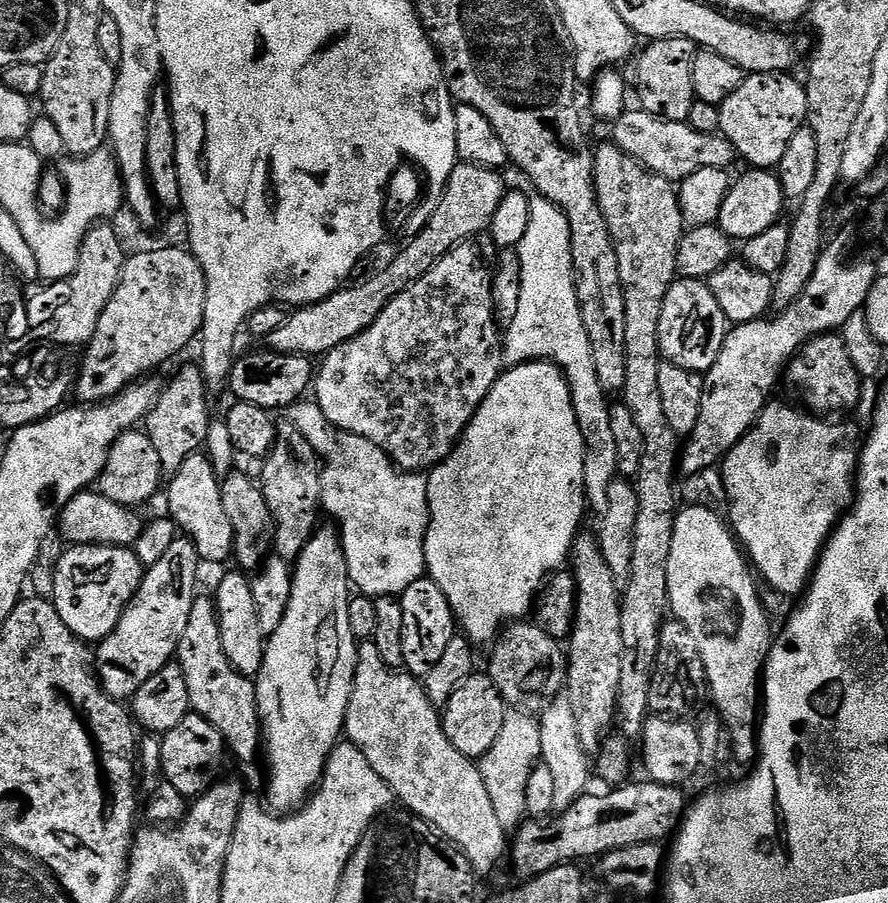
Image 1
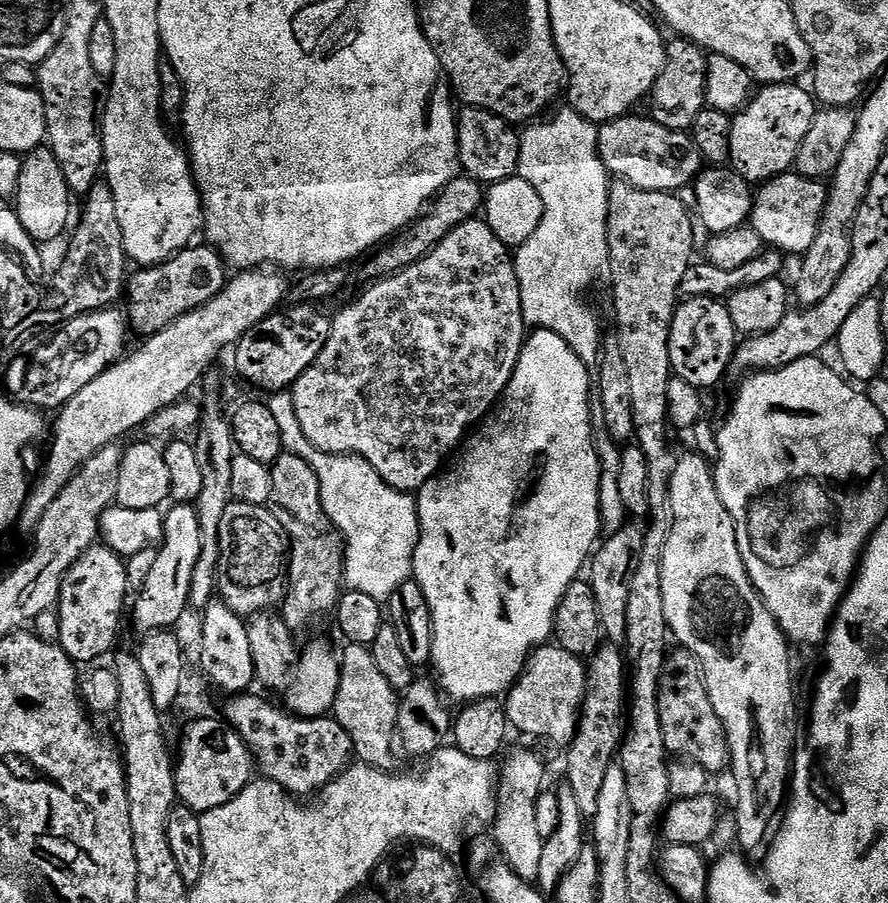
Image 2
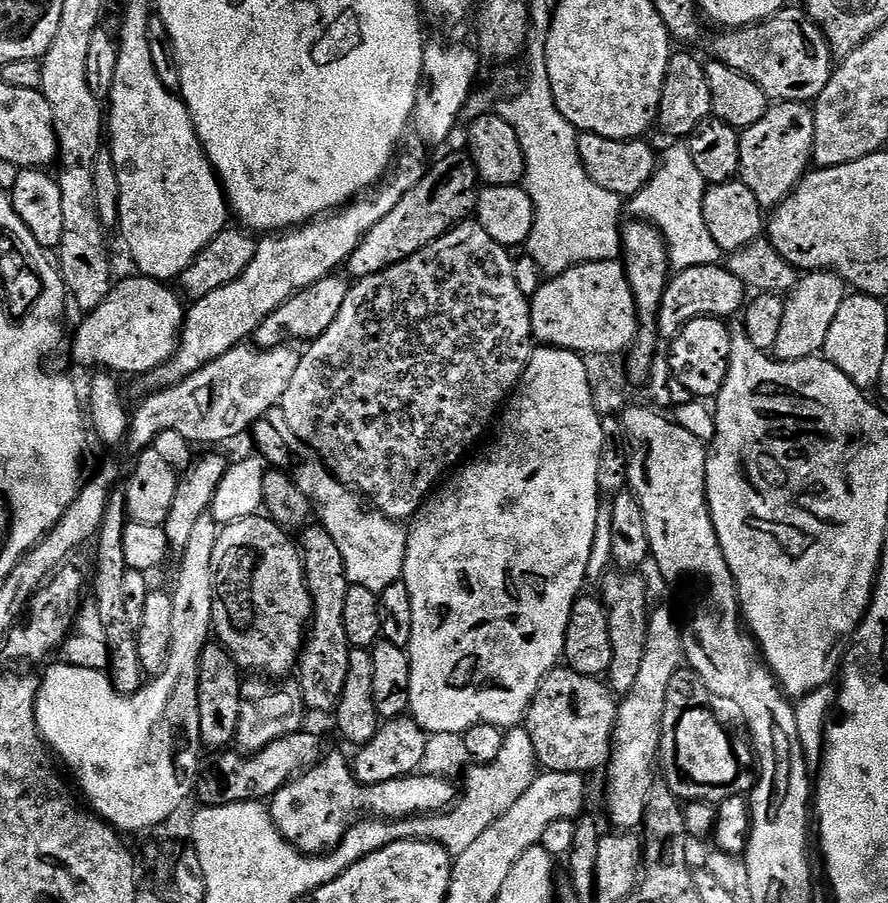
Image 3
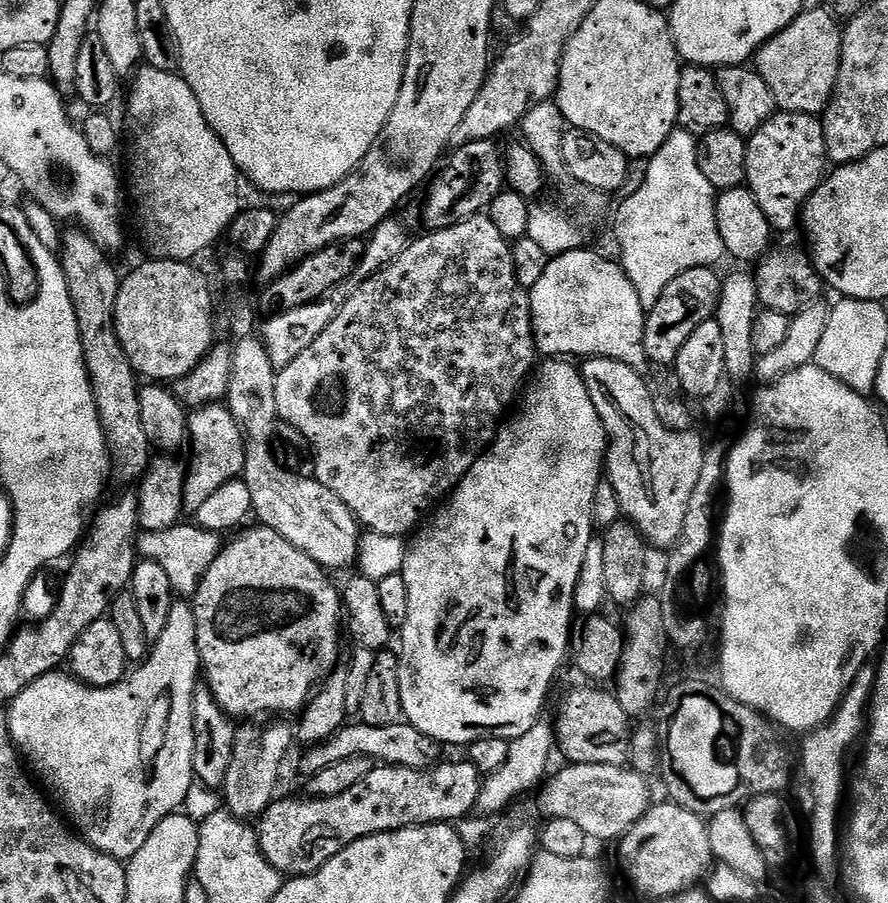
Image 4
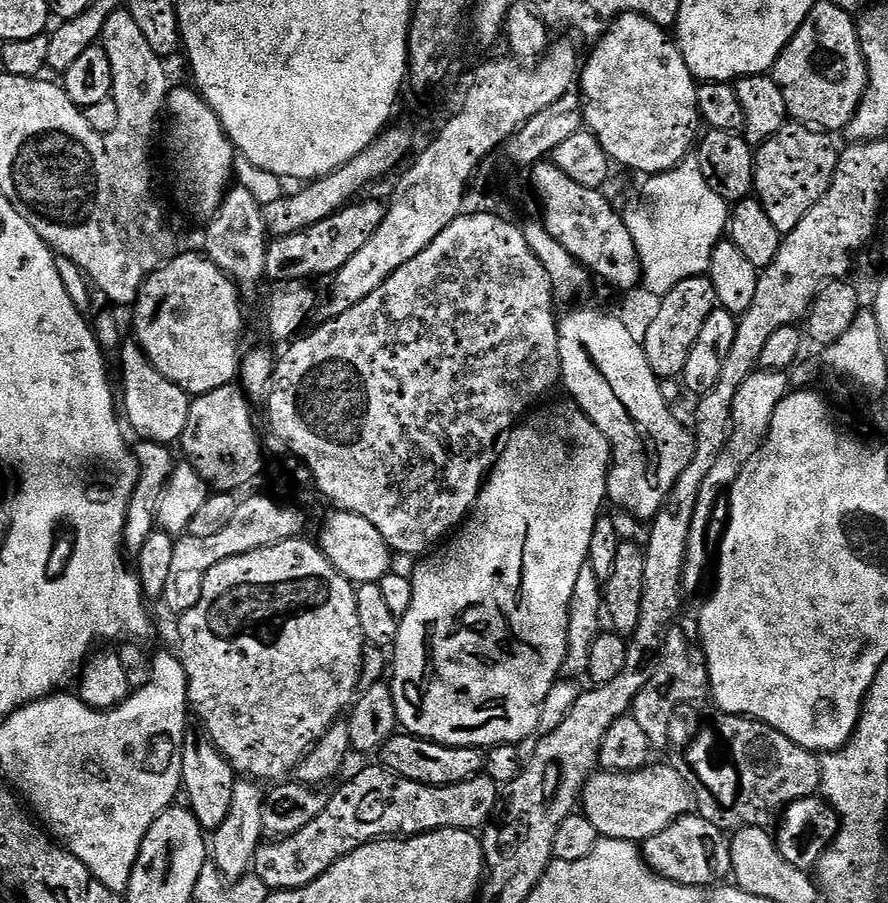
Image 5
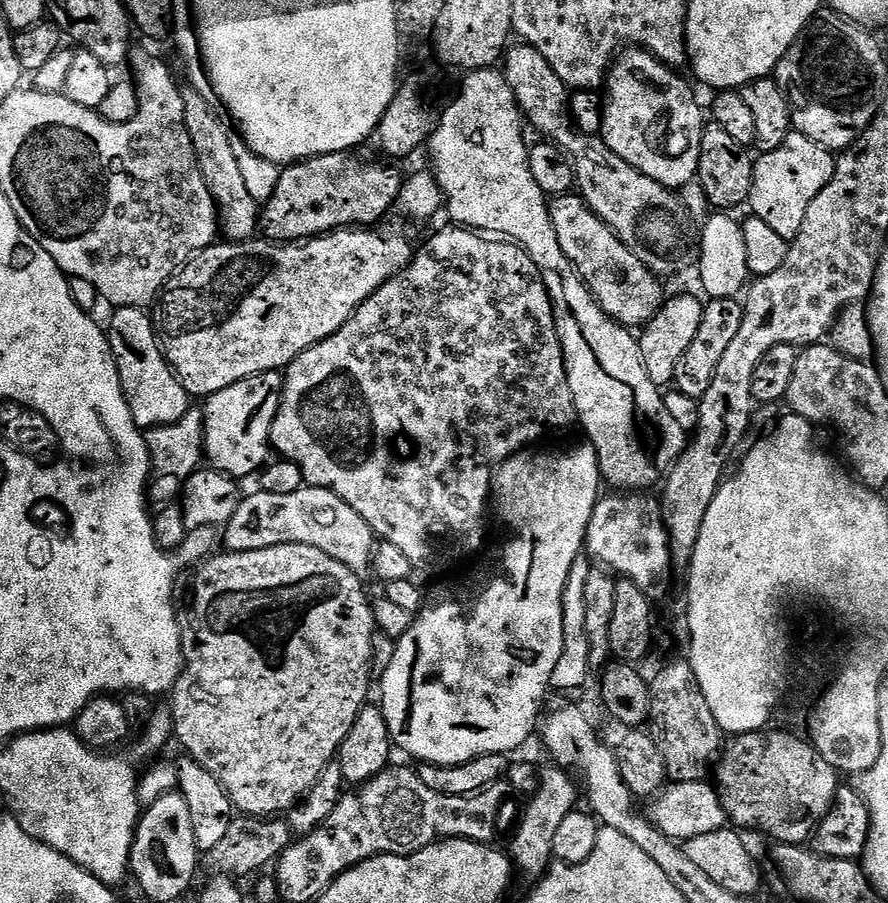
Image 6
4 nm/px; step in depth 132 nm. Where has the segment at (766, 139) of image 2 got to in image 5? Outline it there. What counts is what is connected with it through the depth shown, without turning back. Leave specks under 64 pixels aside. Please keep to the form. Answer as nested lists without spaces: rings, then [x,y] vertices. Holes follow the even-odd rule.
[[[789,122],[778,134],[755,149],[756,182],[755,199],[766,210],[770,222],[781,234],[787,234],[806,218],[810,206],[826,194],[834,178],[834,170],[840,161],[838,148],[832,145],[833,137],[823,130],[817,130],[799,122]]]

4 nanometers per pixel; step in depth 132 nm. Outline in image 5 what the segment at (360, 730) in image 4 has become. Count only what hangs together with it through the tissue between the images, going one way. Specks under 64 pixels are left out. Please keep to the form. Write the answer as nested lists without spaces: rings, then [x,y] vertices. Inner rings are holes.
[[[400,730],[386,741],[378,753],[378,759],[388,771],[396,772],[402,778],[410,778],[410,782],[426,786],[450,786],[481,775],[484,772],[486,752],[485,749],[470,746],[446,746]]]

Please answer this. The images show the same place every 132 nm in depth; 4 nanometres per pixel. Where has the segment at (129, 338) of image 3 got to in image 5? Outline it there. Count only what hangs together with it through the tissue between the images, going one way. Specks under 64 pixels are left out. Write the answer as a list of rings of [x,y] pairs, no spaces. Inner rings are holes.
[[[199,251],[183,252],[146,278],[134,305],[136,317],[132,324],[136,327],[135,343],[139,344],[146,358],[150,358],[154,370],[163,376],[169,375],[173,371],[172,356],[168,353],[172,344],[164,325],[168,312],[160,307],[170,303],[176,296],[175,288],[180,288],[184,295],[184,349],[176,356],[176,368],[184,372],[184,391],[195,398],[237,379],[242,359],[240,339],[244,336],[244,308],[240,305],[242,292],[235,280],[231,280],[207,255]]]

